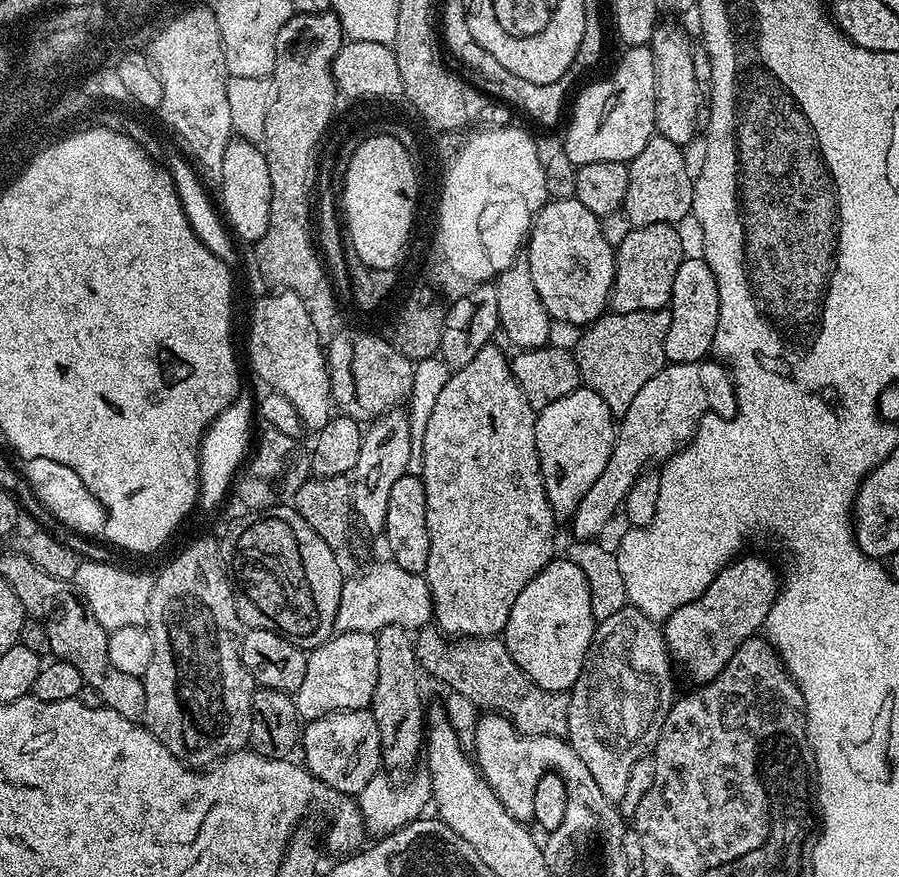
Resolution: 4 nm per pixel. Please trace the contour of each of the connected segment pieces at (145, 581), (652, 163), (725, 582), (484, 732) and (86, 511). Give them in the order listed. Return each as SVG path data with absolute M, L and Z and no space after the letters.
M88 558L77 566L74 587L100 625L113 632L122 626L138 626L147 621L152 581L153 577L144 572L131 572L116 564L103 564L100 558Z
M656 134L650 142L646 142L642 154L628 164L628 181L626 182L626 198L623 212L628 215L633 228L654 226L655 224L679 225L679 220L689 219L692 210L692 189L694 176L688 173L688 164L684 161L685 149L679 144L670 142L670 138Z
M752 556L749 560L737 559L718 573L714 582L706 589L697 600L692 600L686 606L674 610L670 618L663 621L662 631L664 640L668 643L668 655L677 665L684 667L684 672L692 680L697 680L697 685L708 684L734 658L734 650L742 646L750 637L757 635L763 629L766 618L776 601L778 591L778 572L771 568L760 556Z
M492 710L484 715L477 719L474 729L474 737L476 736L474 758L480 771L487 778L488 785L500 795L500 800L506 806L506 810L512 813L512 817L515 820L521 822L532 820L532 815L534 814L534 790L538 786L538 782L547 772L556 772L564 780L566 790L572 788L572 796L580 796L580 800L584 800L584 804L588 804L588 808L596 808L596 812L600 812L600 824L604 824L604 840L612 840L612 844L626 844L626 834L624 834L625 817L619 807L613 801L608 800L606 794L602 794L602 790L598 790L598 782L594 782L594 777L591 776L590 770L586 770L586 762L582 762L582 758L578 758L578 754L572 749L572 745L568 743L565 737L521 733L507 716L501 715L497 711Z
M24 452L14 453L18 471L32 488L32 492L44 504L49 516L58 518L73 532L89 538L107 538L110 510L105 499L96 496L92 488L88 488L84 476L72 468L72 464L64 464L64 460L52 460L52 456L24 456Z

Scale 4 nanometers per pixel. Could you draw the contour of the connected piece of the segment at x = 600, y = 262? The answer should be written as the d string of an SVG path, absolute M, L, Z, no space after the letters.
M574 198L549 199L536 215L526 241L527 250L538 298L542 298L553 321L587 326L605 315L614 282L616 254L613 244L602 236L600 217Z

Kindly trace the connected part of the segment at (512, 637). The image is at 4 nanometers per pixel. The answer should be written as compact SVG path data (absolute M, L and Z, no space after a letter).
M553 558L514 598L502 639L514 662L542 690L567 693L584 668L596 626L586 575L571 560Z

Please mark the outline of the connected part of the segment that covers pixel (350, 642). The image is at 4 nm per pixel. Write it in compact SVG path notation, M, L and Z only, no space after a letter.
M340 632L322 646L308 652L306 678L294 693L301 721L328 716L332 712L349 712L368 708L378 682L378 646L373 633Z

